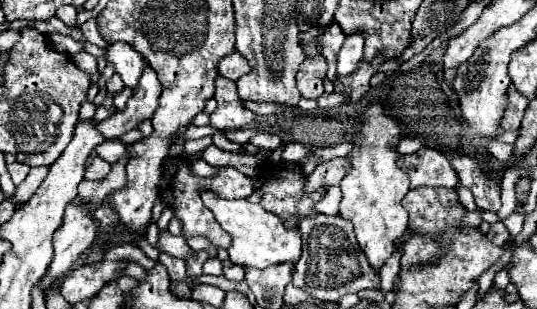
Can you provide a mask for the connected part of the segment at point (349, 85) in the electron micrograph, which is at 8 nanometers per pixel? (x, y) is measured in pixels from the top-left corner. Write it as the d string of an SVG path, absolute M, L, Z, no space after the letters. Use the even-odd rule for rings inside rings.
M378 53L372 61L360 61L358 69L346 77L340 77L336 75L336 83L334 83L334 89L336 91L342 91L344 95L348 95L350 103L362 99L368 89L370 89L370 79L372 75L378 71L378 67L384 63L384 53Z

